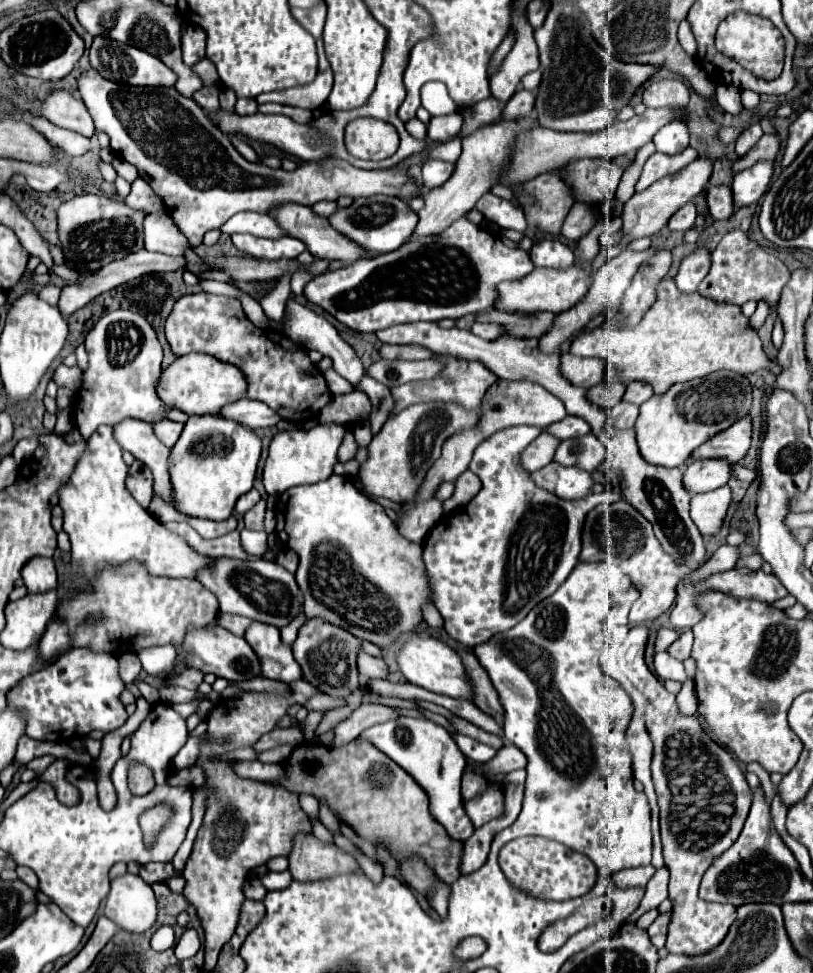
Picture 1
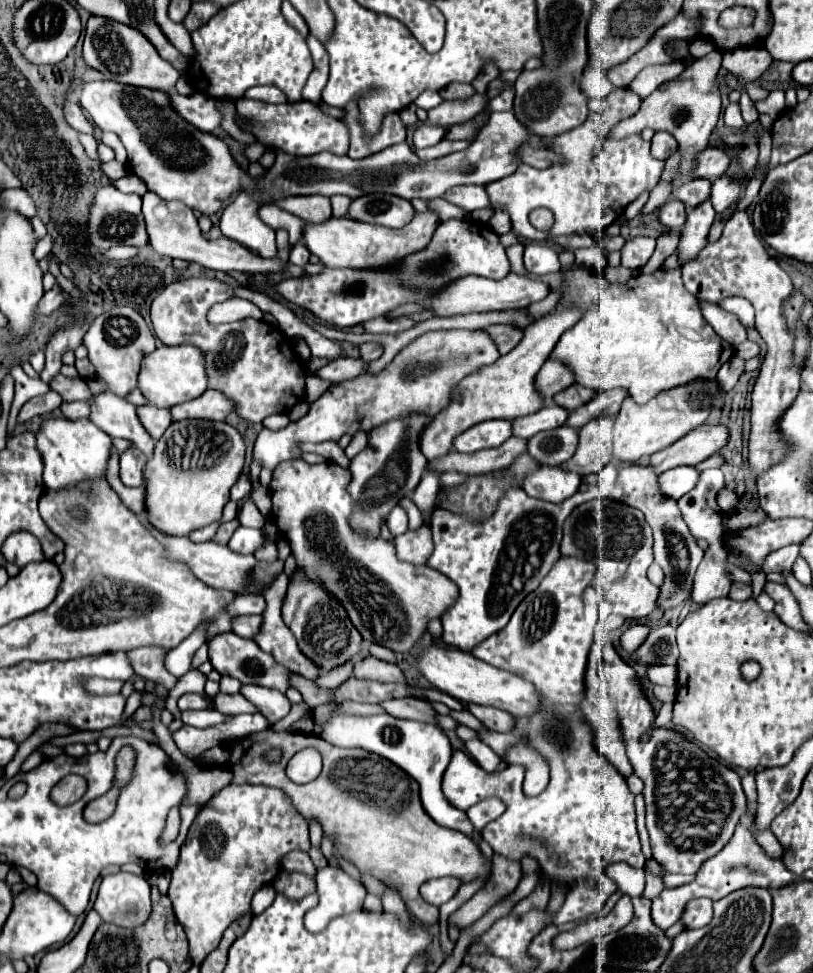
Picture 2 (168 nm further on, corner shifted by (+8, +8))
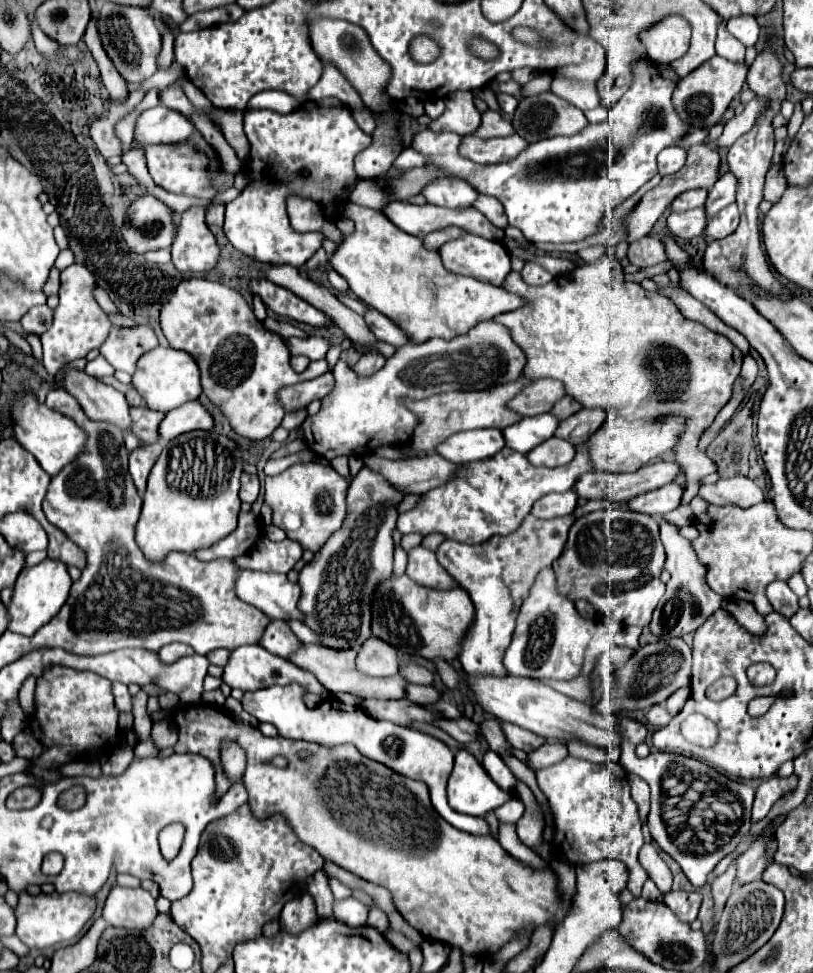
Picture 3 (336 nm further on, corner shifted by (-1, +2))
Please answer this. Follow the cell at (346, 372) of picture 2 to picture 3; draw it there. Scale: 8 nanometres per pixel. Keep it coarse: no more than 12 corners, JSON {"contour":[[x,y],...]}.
{"contour":[[333,375],[281,387],[277,401],[287,413],[305,409],[331,391]]}

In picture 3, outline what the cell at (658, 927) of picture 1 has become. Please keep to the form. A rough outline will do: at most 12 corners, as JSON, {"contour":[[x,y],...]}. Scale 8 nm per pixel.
{"contour":[[671,891],[665,895],[667,907],[683,919],[693,923],[701,893]]}

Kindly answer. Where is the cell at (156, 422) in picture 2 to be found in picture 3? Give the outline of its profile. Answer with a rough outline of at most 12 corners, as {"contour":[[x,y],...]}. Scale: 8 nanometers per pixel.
{"contour":[[131,407],[131,433],[145,443],[159,441],[163,413]]}

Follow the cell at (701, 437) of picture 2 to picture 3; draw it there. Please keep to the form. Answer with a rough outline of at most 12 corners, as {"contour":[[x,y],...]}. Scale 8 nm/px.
{"contour":[[655,461],[635,473],[587,471],[583,499],[621,503],[671,483],[681,467]]}

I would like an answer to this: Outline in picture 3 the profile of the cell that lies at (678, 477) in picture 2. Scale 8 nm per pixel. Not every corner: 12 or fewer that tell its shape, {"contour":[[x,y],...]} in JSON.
{"contour":[[667,483],[635,495],[627,509],[663,517],[679,507],[683,489]]}

